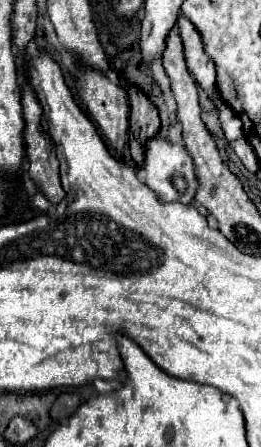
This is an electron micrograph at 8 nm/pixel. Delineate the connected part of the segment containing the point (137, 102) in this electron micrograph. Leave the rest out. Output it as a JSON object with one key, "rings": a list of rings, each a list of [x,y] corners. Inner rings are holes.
{"rings":[[[123,83],[123,87],[129,91],[129,105],[131,105],[131,119],[129,119],[129,149],[131,149],[131,157],[133,157],[133,161],[137,163],[137,167],[143,167],[143,163],[145,163],[145,145],[147,145],[149,139],[153,139],[153,137],[159,133],[161,123],[159,123],[159,115],[157,115],[155,105],[153,105],[143,93],[139,93],[139,91],[133,89],[133,87],[127,87],[125,83]]]}

